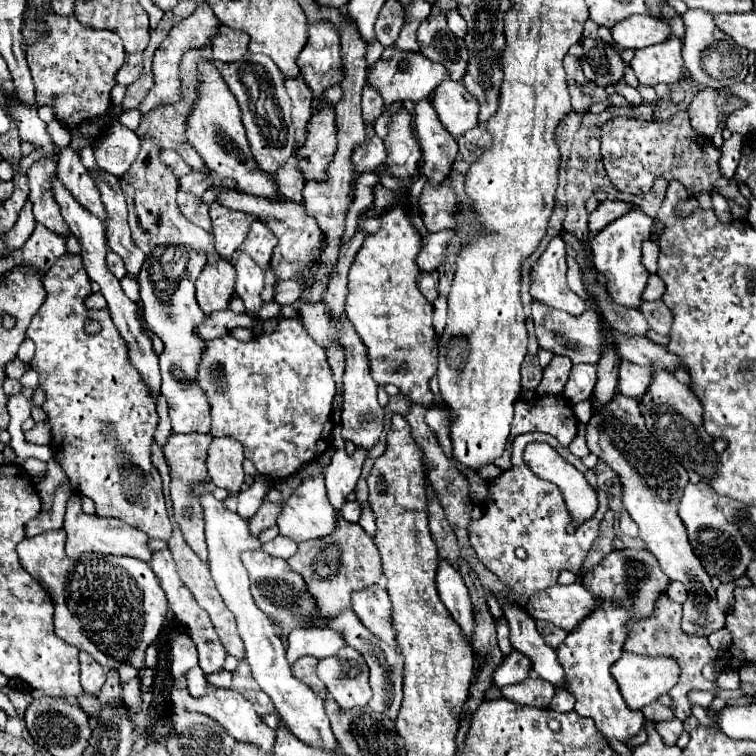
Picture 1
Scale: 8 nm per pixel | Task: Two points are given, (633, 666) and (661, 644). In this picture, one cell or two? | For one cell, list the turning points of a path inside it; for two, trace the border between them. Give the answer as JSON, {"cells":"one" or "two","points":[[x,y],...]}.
{"cells":"two","points":[[623,652],[633,653],[635,656],[673,657],[673,660],[676,660],[677,666],[680,668],[680,674],[676,686],[670,689],[668,694]]}

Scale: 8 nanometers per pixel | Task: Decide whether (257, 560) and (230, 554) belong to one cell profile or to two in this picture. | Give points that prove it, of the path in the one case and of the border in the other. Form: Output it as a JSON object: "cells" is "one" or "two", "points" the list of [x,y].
{"cells":"two","points":[[261,548],[245,550],[241,554],[241,560],[249,575],[249,588],[255,604],[272,619]]}

